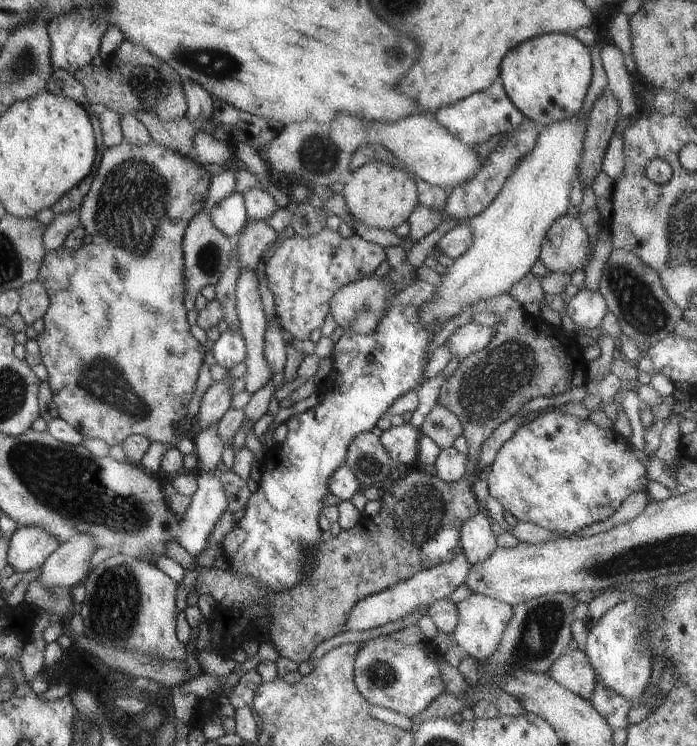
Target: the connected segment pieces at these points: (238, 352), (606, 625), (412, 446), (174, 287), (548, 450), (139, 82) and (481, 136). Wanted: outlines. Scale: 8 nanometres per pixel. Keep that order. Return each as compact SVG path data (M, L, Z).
M240 327L236 330L226 330L220 333L220 338L215 341L216 344L212 346L212 354L222 368L230 370L234 368L234 364L245 362L246 358L246 340L240 332Z
M632 595L626 601L607 610L589 630L585 648L585 653L604 686L630 700L634 707L641 704L642 696L652 676L653 656L642 630L642 616L648 612L646 608L650 606L648 601Z
M406 421L400 426L393 426L382 432L380 442L388 451L390 465L411 465L418 456L420 430Z
M152 139L146 146L138 146L128 143L124 141L122 144L118 146L113 146L107 148L102 155L102 160L99 162L98 170L94 175L90 190L88 194L85 196L78 212L80 214L81 225L84 226L86 233L89 233L93 236L92 242L90 242L87 246L79 247L78 250L68 250L66 248L60 248L58 250L54 250L52 252L48 252L45 254L45 258L43 259L42 266L40 267L37 280L42 282L45 285L45 288L48 290L48 296L50 299L50 306L46 311L46 314L43 316L43 320L45 322L44 329L42 332L37 334L35 340L39 344L40 352L42 355L43 365L46 366L48 374L49 374L49 385L53 394L53 399L55 405L59 410L59 417L63 418L70 426L74 426L82 436L86 439L96 439L100 438L100 440L104 440L108 446L113 447L114 445L121 445L124 442L124 438L128 438L128 436L134 435L142 435L143 437L148 438L150 442L161 442L162 444L167 444L170 442L174 442L174 440L183 436L192 436L195 424L195 418L188 416L188 404L191 398L194 396L194 392L196 391L196 380L198 380L198 370L200 370L200 366L204 357L206 356L206 347L201 344L190 332L190 324L188 323L188 310L184 304L184 296L186 296L186 278L184 278L184 252L182 252L182 242L184 238L184 234L190 221L196 214L204 208L204 204L206 202L206 194L208 194L208 188L210 186L210 182L212 180L212 175L206 170L205 165L198 164L194 162L194 160L190 160L189 156L182 156L178 154L178 152L174 152L174 150L168 150L168 148L164 148L164 146L160 146L160 144L156 144L156 141Z
M562 405L548 406L542 410L536 411L531 417L524 420L518 430L512 434L512 438L502 444L502 448L498 450L494 462L491 464L490 473L488 474L487 484L489 495L508 510L512 516L518 518L519 522L532 522L540 528L545 528L548 532L557 534L572 534L578 532L584 526L590 526L594 522L605 521L612 516L618 507L632 494L632 492L640 492L647 490L648 477L646 476L646 467L634 454L633 448L629 444L629 440L622 437L615 430L605 431L594 424L589 418L581 419L576 415L562 412Z
M124 40L106 62L88 63L73 74L84 85L86 98L93 104L102 103L115 110L121 118L135 112L152 113L154 118L176 122L186 117L187 98L181 76L170 68L162 58L154 56L146 48L138 49L130 40Z
M500 76L488 88L474 92L474 94L458 100L453 105L442 107L434 117L460 142L469 145L476 144L476 146L484 144L491 136L496 136L496 134L510 134L524 122L523 114L514 106L508 93L504 90Z

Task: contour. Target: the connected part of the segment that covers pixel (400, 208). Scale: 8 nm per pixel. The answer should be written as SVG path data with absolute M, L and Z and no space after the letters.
M372 161L357 168L344 180L341 192L352 218L366 228L385 228L393 231L418 206L418 186L408 170L400 170L384 162Z

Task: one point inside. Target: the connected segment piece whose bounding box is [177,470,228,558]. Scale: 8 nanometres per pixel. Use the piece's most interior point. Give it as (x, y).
(209, 501)

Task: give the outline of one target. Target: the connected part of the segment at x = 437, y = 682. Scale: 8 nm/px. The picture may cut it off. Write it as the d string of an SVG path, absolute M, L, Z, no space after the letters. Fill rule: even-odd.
M389 636L370 638L362 643L354 661L354 684L362 698L374 706L394 710L402 716L414 718L422 714L440 694L446 690L438 648L429 640L428 648L417 648L402 642L396 642Z

